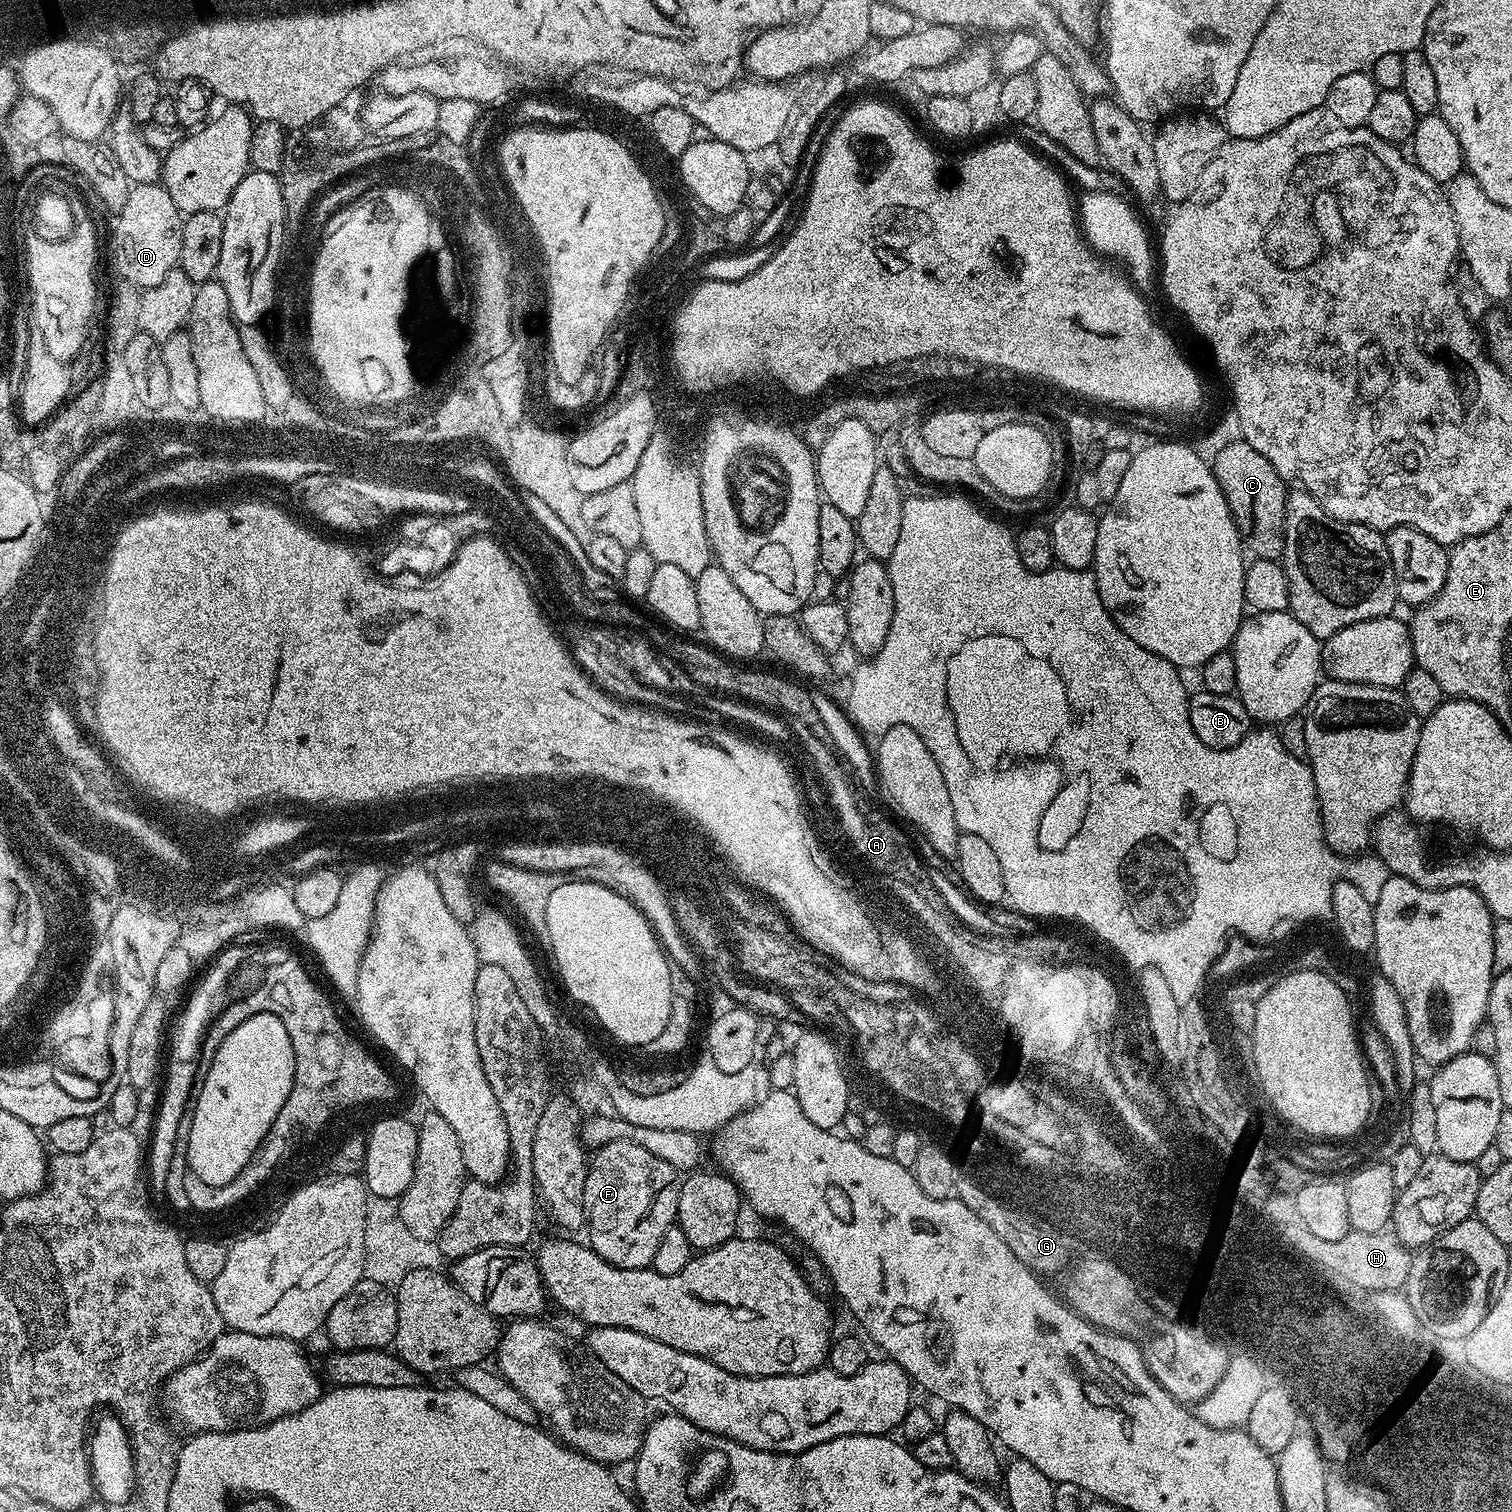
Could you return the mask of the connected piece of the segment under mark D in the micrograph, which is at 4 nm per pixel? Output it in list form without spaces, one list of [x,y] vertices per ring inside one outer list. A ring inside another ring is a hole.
[[[163,183],[134,184],[129,187],[126,194],[126,206],[122,206],[120,212],[115,213],[116,225],[112,228],[112,256],[116,259],[116,268],[121,272],[127,283],[141,290],[150,286],[158,286],[166,274],[170,274],[180,263],[180,251],[182,250],[182,226],[184,216],[174,206],[174,198],[170,198]]]

